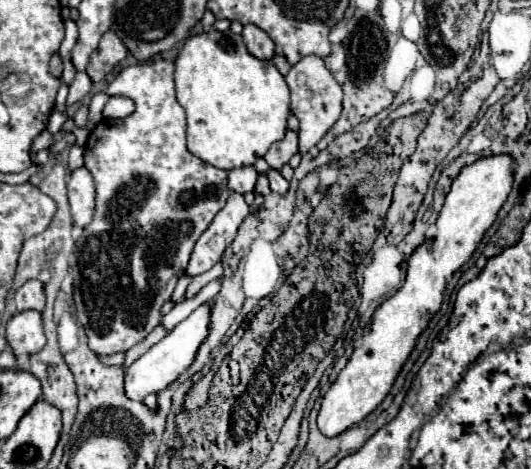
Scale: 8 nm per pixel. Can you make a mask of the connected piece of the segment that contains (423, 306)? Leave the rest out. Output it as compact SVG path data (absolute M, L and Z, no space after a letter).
M489 155L459 171L437 217L437 235L425 239L413 251L403 287L375 309L361 345L353 351L347 365L325 393L317 415L317 427L323 435L337 437L345 429L363 421L385 399L399 369L415 347L417 337L439 311L447 277L473 255L483 233L495 223L497 213L513 187L513 165L515 159L511 159L511 155Z

